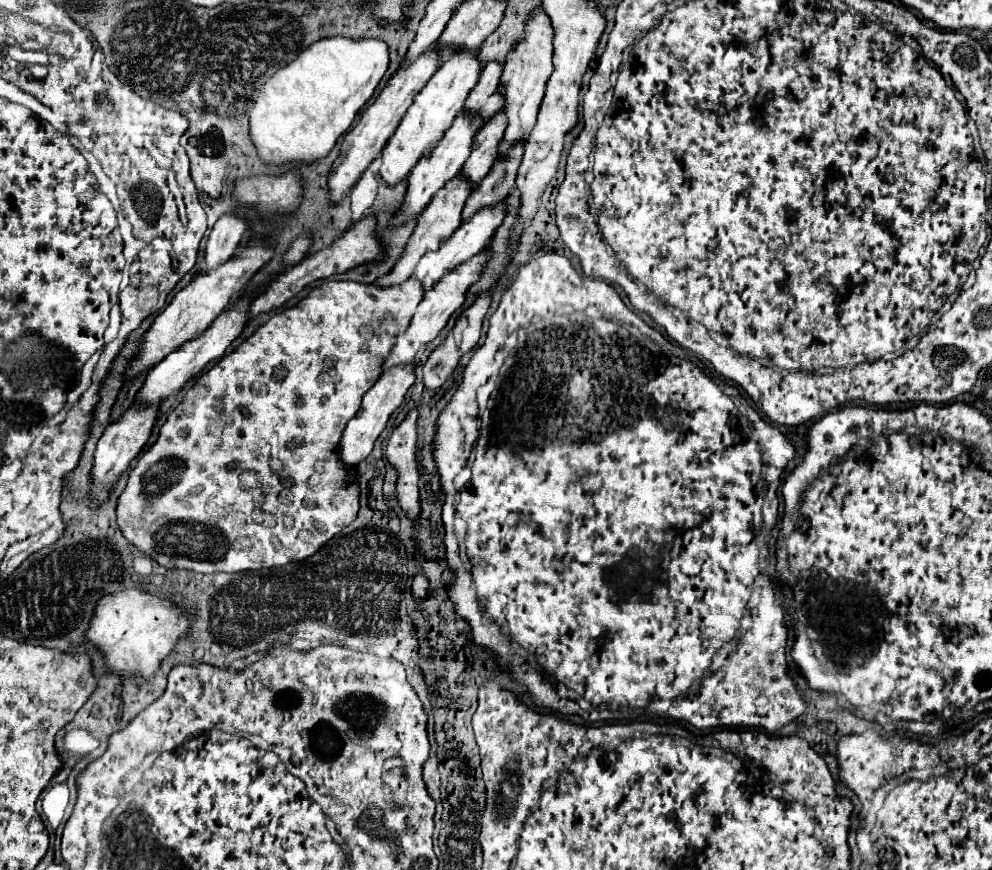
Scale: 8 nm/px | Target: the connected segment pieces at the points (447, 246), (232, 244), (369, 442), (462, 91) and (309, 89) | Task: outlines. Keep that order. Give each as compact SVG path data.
M500 202L500 204L492 206L492 208L484 208L484 210L476 212L476 216L472 216L468 222L464 222L448 240L444 240L444 244L442 244L436 252L426 252L426 254L422 256L422 260L418 262L416 270L414 270L414 276L416 276L416 280L422 284L422 290L424 290L424 292L432 290L432 288L440 282L442 276L450 274L454 268L458 268L458 266L464 264L466 260L470 260L472 256L480 254L480 252L488 246L488 242L490 242L494 230L500 226L504 214L506 214L504 202Z
M224 214L214 224L214 228L208 236L208 242L206 242L206 250L204 250L206 270L218 268L224 262L228 262L234 256L238 244L242 242L244 232L246 232L246 222L242 218Z
M408 364L408 368L392 368L392 372L384 372L384 376L380 376L378 382L364 394L358 414L348 422L340 440L340 460L344 466L356 466L368 458L368 454L374 448L374 442L386 428L390 414L402 404L404 394L412 386L412 382L414 382L414 368L412 364Z
M458 52L452 56L452 60L442 64L432 76L432 80L428 80L428 84L420 90L420 96L416 96L416 104L408 108L408 116L404 116L400 128L392 134L392 138L382 150L380 176L388 186L396 186L398 182L402 182L408 176L410 168L414 168L420 158L430 156L432 148L436 148L436 144L442 140L442 136L462 110L468 92L476 86L480 70L482 66L478 62L478 52L474 54Z
M334 36L324 38L308 46L294 62L286 64L276 72L258 94L258 102L250 114L250 136L260 154L268 164L284 162L312 162L326 156L336 140L350 128L358 110L372 98L380 78L388 68L388 46L376 38L364 38L360 42Z

